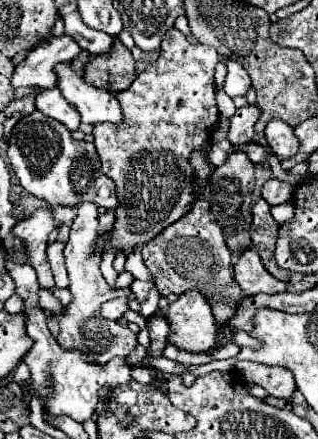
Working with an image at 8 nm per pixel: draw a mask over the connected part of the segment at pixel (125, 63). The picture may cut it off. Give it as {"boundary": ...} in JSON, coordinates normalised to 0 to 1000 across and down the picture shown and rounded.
{"boundary":[[[362,91],[362,105],[343,123],[286,132],[286,141],[267,150],[261,178],[274,191],[299,191],[368,214],[374,205],[399,205],[425,173],[431,164],[412,114],[399,114],[374,91]]]}

